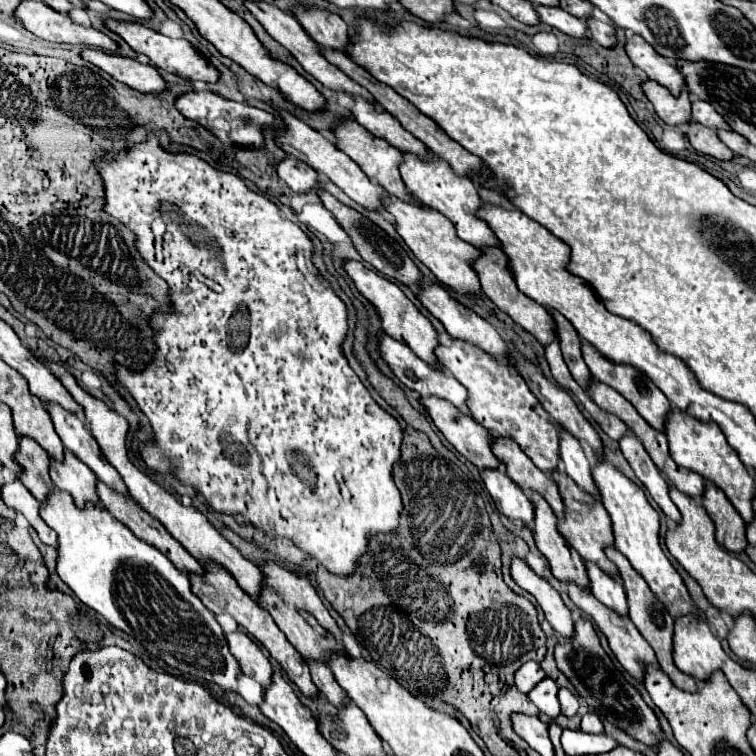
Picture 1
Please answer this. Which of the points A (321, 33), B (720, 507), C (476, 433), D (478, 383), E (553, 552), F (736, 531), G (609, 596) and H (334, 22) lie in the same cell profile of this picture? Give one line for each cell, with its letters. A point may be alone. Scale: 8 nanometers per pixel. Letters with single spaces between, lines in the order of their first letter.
A H
B F
C
D
E
G

